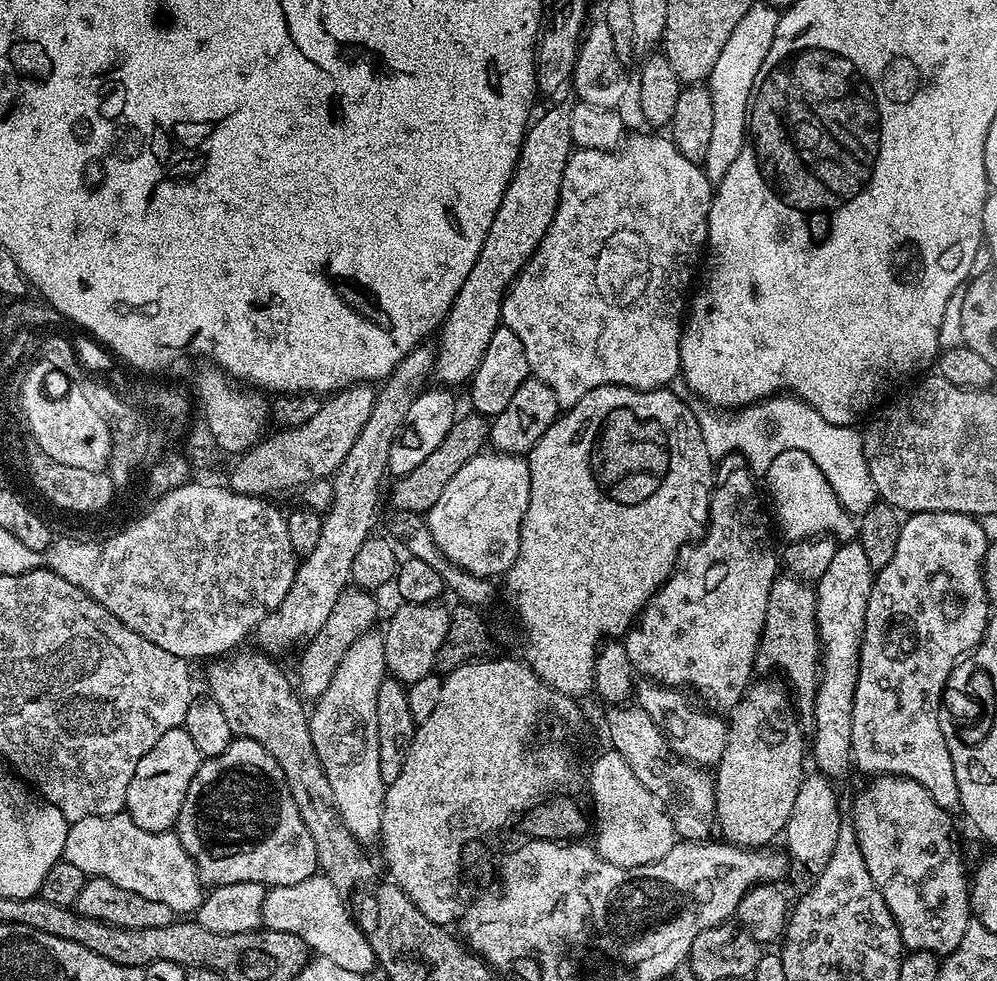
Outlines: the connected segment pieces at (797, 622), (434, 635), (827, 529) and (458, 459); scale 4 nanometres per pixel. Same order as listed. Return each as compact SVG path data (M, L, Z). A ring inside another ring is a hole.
M791 574L777 575L766 602L764 629L756 664L764 668L781 668L783 679L794 697L795 707L804 718L812 715L812 699L820 680L820 635L816 625L816 590L811 583L797 580Z
M401 603L400 609L388 620L388 629L382 632L384 638L384 657L386 658L386 669L395 679L403 682L405 685L418 682L418 678L426 678L433 675L438 650L442 650L442 642L446 638L448 629L449 609L443 608L443 603L434 604L406 604Z
M800 448L782 450L778 458L767 461L768 492L776 507L776 520L784 531L784 540L811 540L829 535L840 542L848 542L857 535L858 524L838 500L838 494L826 482L826 474L814 466L814 458Z
M479 414L467 415L461 415L452 423L450 434L446 434L446 438L442 438L442 443L431 452L430 458L426 458L426 462L414 466L414 470L410 470L410 474L401 476L395 481L396 485L392 488L392 504L396 507L397 513L427 514L434 506L434 502L438 502L438 498L442 498L442 490L446 490L450 478L454 478L454 474L458 474L458 470L462 470L462 466L466 466L466 462L470 462L470 458L485 451L490 427L489 421Z

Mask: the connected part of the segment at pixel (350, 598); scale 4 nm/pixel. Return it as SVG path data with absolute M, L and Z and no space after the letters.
M355 586L345 588L344 593L338 598L338 603L334 605L330 618L326 618L322 630L318 630L318 634L314 634L303 645L304 653L300 656L296 676L294 672L294 684L305 701L319 700L321 694L326 690L326 686L330 686L332 672L338 670L338 662L342 662L346 650L350 646L354 646L357 638L365 635L371 629L368 627L376 620L376 598L373 593L365 592L363 588Z

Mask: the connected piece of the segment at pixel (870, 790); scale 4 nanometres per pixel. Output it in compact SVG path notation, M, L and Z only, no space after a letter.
M883 774L869 780L872 781L857 794L856 801L852 804L852 813L850 813L850 819L858 838L858 846L862 850L862 858L866 862L866 870L870 870L870 878L874 878L874 886L878 886L890 914L894 914L894 922L898 926L905 949L913 952L933 952L938 958L949 956L958 946L958 942L962 942L962 934L966 934L966 926L973 915L970 880L967 875L964 877L964 864L960 861L959 854L956 853L956 832L952 829L953 817L942 806L938 806L938 802L934 802L932 795L916 780L905 776L885 776Z

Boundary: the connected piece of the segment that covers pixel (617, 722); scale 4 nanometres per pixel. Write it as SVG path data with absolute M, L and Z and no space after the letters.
M612 706L607 711L604 720L608 723L608 744L626 760L635 777L663 806L670 822L673 823L677 837L680 840L707 841L711 837L708 835L716 828L716 785L713 773L684 759L683 756L676 755L663 730L656 725L654 718L650 718L650 714L646 714L646 710L639 706Z

